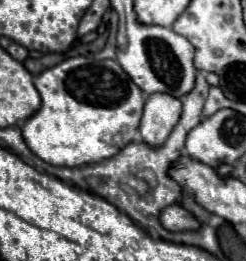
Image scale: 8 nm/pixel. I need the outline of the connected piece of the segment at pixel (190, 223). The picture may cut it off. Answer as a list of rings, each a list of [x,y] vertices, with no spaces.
[[[181,204],[167,206],[167,210],[163,210],[163,214],[161,214],[161,222],[171,232],[197,230],[201,226],[201,222],[197,220],[197,216],[191,214],[189,210],[185,210]]]

